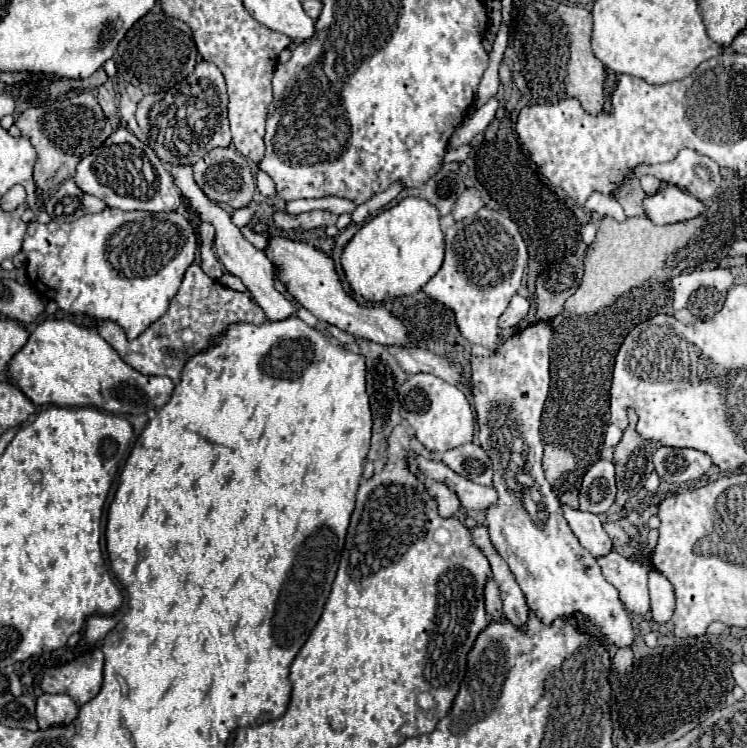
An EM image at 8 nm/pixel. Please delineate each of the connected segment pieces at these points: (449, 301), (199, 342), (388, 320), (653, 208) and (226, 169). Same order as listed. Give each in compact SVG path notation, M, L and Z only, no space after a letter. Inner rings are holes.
M481 208L475 216L463 218L445 230L445 262L441 270L423 286L425 294L455 312L459 332L471 344L479 344L491 354L499 348L499 316L517 294L527 266L527 246L517 224L503 210Z
M191 264L185 272L177 296L171 300L169 310L135 340L129 340L123 328L111 320L97 320L95 328L101 334L101 338L105 338L117 350L121 360L137 372L147 376L169 376L173 382L177 382L181 378L181 368L185 366L187 358L195 352L205 350L213 336L221 334L229 324L235 322L263 324L265 312L259 308L257 302L251 300L249 294L221 286L217 280L205 276L199 264Z
M271 236L271 248L267 248L267 258L275 266L275 278L281 280L287 292L301 306L305 306L317 320L329 322L339 330L345 330L357 338L365 338L383 346L401 346L401 348L417 346L417 342L409 334L409 328L387 308L383 308L381 304L361 306L355 298L351 298L343 290L343 284L335 270L335 262L327 252L317 250L315 246L299 240L289 240L285 236Z
M667 184L661 186L655 194L645 196L643 210L645 216L655 224L673 224L699 216L703 212L703 204L689 192Z
M233 146L227 148L213 148L211 152L207 152L207 156L203 156L195 166L193 166L193 174L195 174L195 182L199 184L199 188L213 200L219 204L225 204L229 208L243 208L251 202L253 198L253 190L255 190L255 178L251 174L251 168L247 164L247 158L241 156Z

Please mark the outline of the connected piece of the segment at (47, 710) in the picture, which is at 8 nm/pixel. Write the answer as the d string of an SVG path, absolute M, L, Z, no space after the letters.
M41 694L37 698L37 724L39 728L51 728L55 724L71 724L79 708L65 694Z

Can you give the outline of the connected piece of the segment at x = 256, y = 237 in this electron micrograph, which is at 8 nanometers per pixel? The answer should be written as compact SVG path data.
M243 226L241 232L243 232L243 236L245 236L253 246L257 246L259 250L265 250L265 246L267 246L267 238L265 238L265 236L251 232L251 228L247 228L247 226Z

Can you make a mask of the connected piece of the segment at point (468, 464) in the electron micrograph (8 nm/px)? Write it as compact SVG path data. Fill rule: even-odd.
M463 444L457 446L453 450L447 450L441 460L457 474L461 474L463 478L475 482L475 484L483 484L483 486L491 486L493 484L493 464L491 458L487 456L487 452L475 444Z

